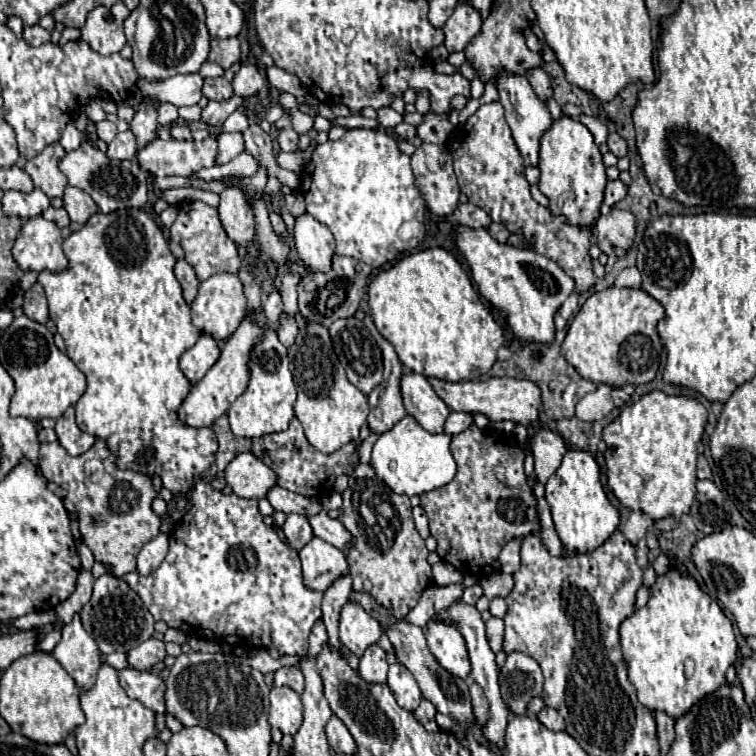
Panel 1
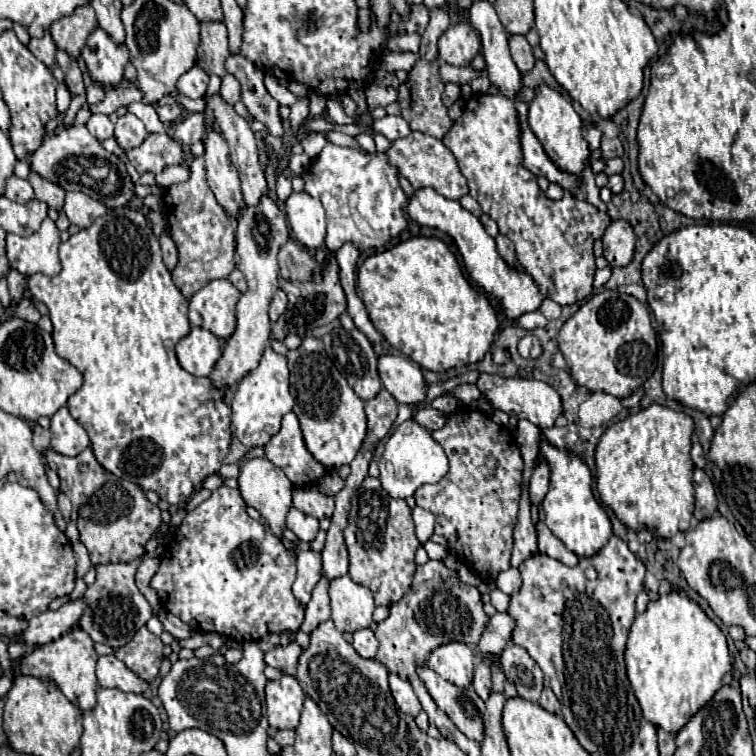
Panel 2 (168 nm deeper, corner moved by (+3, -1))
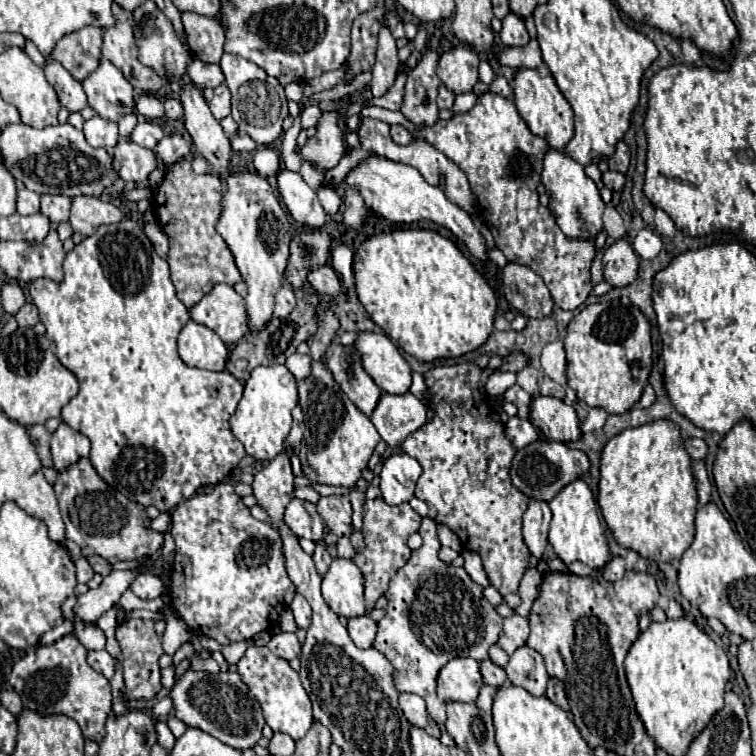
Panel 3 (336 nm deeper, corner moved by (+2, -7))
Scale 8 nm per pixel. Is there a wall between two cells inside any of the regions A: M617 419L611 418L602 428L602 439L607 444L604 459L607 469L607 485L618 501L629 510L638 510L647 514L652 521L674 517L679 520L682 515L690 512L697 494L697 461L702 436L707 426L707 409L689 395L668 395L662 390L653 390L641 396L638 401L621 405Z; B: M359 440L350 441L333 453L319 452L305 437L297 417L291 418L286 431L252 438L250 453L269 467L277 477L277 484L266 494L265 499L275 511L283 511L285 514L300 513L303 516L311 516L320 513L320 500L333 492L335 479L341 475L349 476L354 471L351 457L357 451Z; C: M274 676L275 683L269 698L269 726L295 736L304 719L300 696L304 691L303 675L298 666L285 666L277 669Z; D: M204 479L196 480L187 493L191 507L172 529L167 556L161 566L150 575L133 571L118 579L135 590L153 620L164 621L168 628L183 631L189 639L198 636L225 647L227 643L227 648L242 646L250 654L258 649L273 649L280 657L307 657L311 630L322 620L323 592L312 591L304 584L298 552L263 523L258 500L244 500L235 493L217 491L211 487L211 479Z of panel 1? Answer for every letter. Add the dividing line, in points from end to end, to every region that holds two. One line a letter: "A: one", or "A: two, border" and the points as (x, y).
A: one
B: two, border (276, 485), (278, 484), (292, 492), (319, 500)
C: two, border (274, 686), (289, 686), (299, 695)
D: one

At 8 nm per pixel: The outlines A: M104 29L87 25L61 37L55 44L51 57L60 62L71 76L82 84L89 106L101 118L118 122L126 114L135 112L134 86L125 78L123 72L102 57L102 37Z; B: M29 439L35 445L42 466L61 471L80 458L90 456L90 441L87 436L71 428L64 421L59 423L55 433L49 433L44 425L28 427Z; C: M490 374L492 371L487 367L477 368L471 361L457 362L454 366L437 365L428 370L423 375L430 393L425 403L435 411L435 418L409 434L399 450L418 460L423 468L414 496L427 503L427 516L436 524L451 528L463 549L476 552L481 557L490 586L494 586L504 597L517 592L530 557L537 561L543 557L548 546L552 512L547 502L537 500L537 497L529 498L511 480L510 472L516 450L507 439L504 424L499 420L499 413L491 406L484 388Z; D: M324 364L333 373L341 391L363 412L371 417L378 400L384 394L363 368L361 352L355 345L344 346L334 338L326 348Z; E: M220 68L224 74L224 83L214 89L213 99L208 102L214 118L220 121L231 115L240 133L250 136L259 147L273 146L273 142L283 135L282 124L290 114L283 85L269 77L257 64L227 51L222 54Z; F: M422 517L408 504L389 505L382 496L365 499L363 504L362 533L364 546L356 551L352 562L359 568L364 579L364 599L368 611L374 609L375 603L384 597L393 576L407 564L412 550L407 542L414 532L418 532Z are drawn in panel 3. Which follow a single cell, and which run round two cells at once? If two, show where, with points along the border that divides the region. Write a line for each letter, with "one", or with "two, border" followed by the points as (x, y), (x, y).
A: two, border (101, 56), (97, 61), (97, 67), (80, 81)
B: two, border (52, 433), (49, 441), (49, 450), (54, 466)
C: two, border (530, 498), (521, 517), (522, 540), (532, 556)
D: one
E: two, border (223, 83), (229, 90), (230, 114)
F: one

